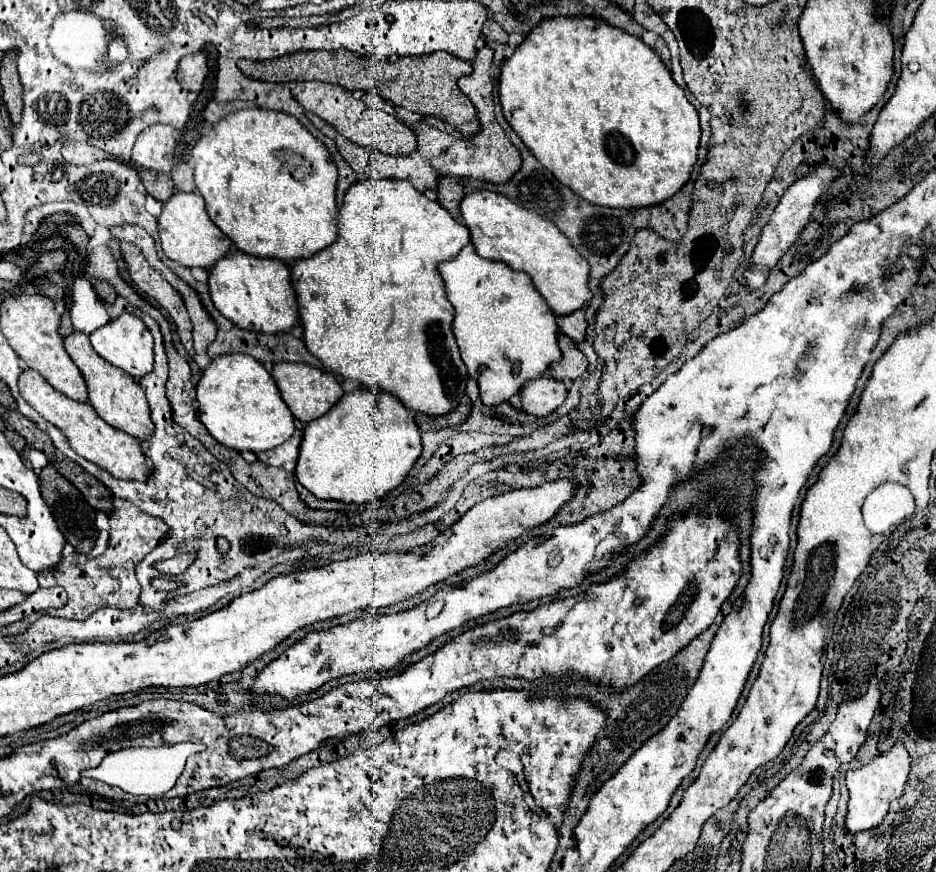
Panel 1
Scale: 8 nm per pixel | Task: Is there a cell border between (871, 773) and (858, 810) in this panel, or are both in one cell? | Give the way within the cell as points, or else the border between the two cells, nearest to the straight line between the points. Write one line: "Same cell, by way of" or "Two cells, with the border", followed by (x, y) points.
Same cell, by way of (868, 792)

